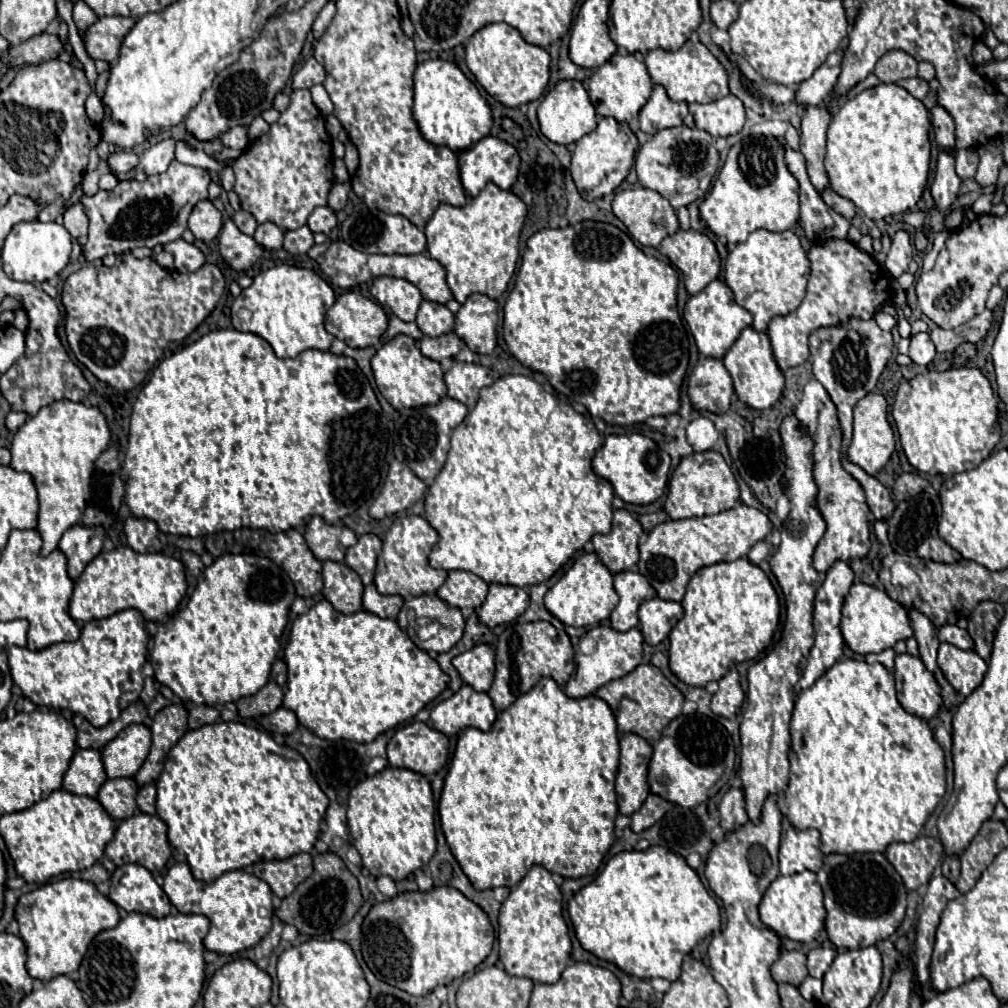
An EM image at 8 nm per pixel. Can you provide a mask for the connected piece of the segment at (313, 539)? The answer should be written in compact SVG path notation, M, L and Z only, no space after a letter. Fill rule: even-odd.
M315 516L305 528L305 542L313 556L321 562L333 560L343 562L345 550L357 542L357 536L345 526L325 524L323 518Z

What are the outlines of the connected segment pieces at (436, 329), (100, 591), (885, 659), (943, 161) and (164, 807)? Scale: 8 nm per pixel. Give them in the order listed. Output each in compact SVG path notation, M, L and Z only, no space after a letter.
M423 300L417 312L417 326L425 336L443 336L453 332L455 316L447 310L447 306Z
M121 546L109 552L101 552L87 564L75 582L69 614L75 622L89 622L133 608L139 610L145 620L161 622L165 616L177 610L185 590L187 582L181 560L169 558L165 554L139 554L127 546Z
M889 648L889 650L883 650L883 652L879 652L879 654L867 654L865 656L865 662L869 662L869 664L873 664L873 662L879 662L879 664L883 664L889 672L893 672L893 660L895 660L895 652Z
M941 152L939 162L937 162L937 172L935 172L935 182L931 186L931 196L935 200L935 208L941 214L951 212L951 206L957 200L959 186L961 186L961 180L955 174L955 158L953 158L953 154Z
M215 722L189 730L169 750L157 780L157 816L167 824L173 848L185 854L193 878L205 884L229 870L243 870L261 860L287 860L289 856L311 852L327 804L327 796L319 790L299 752L277 744L267 732L241 722Z

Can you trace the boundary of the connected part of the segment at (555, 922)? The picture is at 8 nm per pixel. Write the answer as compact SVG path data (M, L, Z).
M533 866L501 904L499 958L509 976L529 978L541 984L555 984L561 972L567 968L569 956L571 940L563 920L563 894L545 868Z

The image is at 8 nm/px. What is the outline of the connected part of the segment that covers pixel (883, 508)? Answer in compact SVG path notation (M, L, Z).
M843 458L843 468L863 486L865 496L867 496L867 506L869 506L873 518L875 520L889 520L889 516L893 514L893 508L895 508L895 504L889 496L889 490L883 484L879 484L877 478L869 476L865 470L847 462L845 458Z

